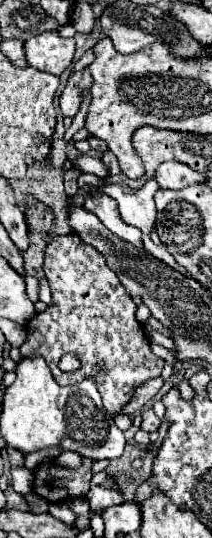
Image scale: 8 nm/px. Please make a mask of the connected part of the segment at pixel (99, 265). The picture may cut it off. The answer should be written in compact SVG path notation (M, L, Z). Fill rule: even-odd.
M76 235L54 237L46 247L44 273L52 289L54 305L28 321L28 339L20 351L22 355L34 353L46 359L58 385L78 385L86 377L94 377L104 409L114 415L116 409L122 409L122 405L130 401L138 385L160 377L164 359L150 351L146 331L136 319L136 303L114 271L110 271L98 249ZM66 353L78 357L78 371L66 373L58 367Z

